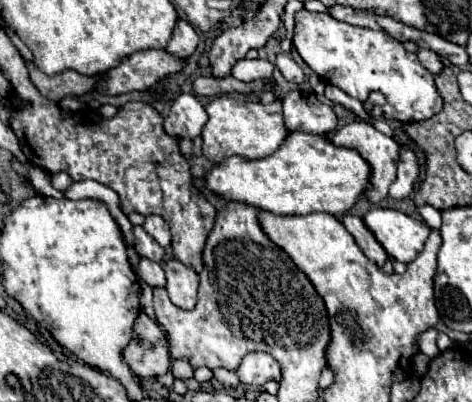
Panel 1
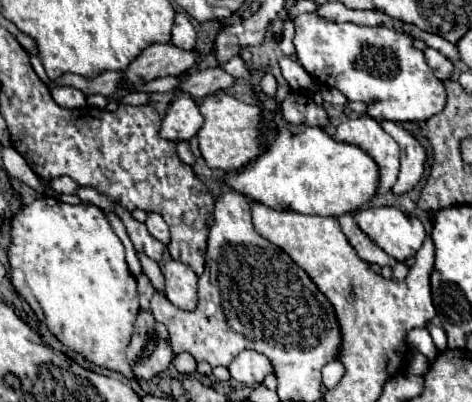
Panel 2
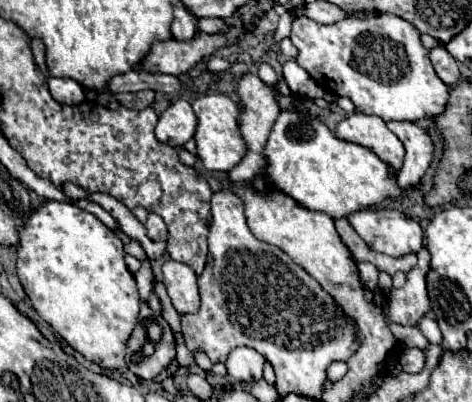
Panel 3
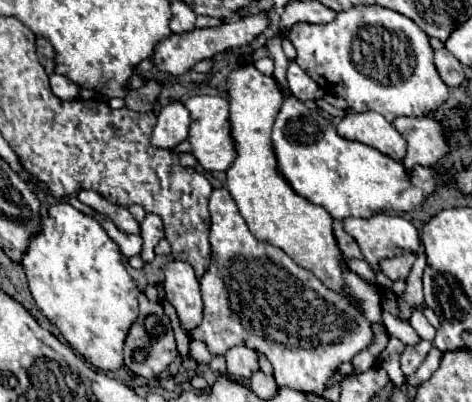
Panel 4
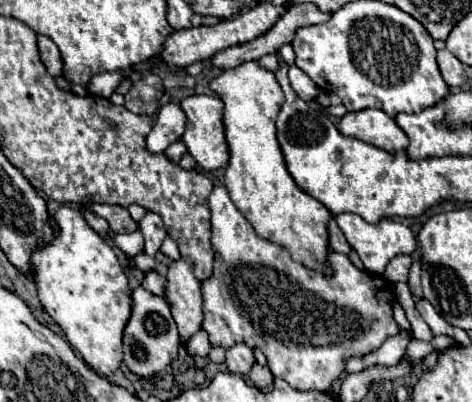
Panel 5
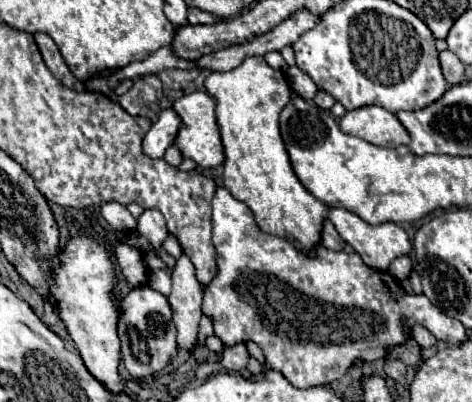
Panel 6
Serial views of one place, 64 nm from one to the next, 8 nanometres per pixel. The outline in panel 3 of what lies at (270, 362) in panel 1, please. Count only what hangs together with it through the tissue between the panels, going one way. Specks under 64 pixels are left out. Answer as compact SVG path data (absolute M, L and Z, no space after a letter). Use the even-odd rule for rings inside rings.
M236 348L230 352L228 356L228 374L238 380L238 382L246 382L246 384L254 384L262 378L262 370L264 370L266 358L262 354L258 354L252 348Z

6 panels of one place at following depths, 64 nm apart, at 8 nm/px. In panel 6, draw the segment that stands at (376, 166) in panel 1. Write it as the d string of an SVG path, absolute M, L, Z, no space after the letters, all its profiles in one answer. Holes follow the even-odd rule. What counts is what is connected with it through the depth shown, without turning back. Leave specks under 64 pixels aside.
M364 106L346 112L340 118L340 130L358 136L374 146L396 148L400 144L410 144L410 136L400 120L380 106Z

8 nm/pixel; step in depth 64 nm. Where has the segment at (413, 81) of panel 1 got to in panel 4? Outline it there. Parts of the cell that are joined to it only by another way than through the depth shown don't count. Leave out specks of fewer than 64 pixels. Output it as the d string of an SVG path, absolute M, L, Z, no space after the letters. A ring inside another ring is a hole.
M356 6L336 16L332 24L308 24L298 22L288 34L290 42L298 50L296 64L326 90L326 94L342 96L354 112L378 112L388 122L398 116L420 118L436 112L448 100L448 86L440 80L434 66L434 50L428 44L428 36L406 16L382 8L382 6Z

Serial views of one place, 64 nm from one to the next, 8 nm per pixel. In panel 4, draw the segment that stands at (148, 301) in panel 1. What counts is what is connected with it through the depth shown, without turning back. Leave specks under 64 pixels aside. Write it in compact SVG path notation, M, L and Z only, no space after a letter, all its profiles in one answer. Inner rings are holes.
M146 214L142 226L142 238L144 238L144 250L142 250L142 260L148 264L154 260L154 246L164 238L164 224L162 218L156 214Z

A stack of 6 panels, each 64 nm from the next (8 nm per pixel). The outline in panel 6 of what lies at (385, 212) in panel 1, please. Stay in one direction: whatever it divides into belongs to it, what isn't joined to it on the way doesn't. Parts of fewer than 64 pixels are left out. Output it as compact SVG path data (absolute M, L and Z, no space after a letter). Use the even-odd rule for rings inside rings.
M330 208L328 212L328 218L332 220L332 224L336 226L336 230L340 232L342 240L348 242L356 254L360 254L362 262L374 270L380 270L380 272L386 272L390 262L398 256L404 256L404 254L410 254L412 250L412 242L410 242L410 236L408 232L394 224L394 222L386 222L386 224L378 224L378 226L372 226L368 222L364 222L360 216L348 212L348 210L342 210L342 208Z

